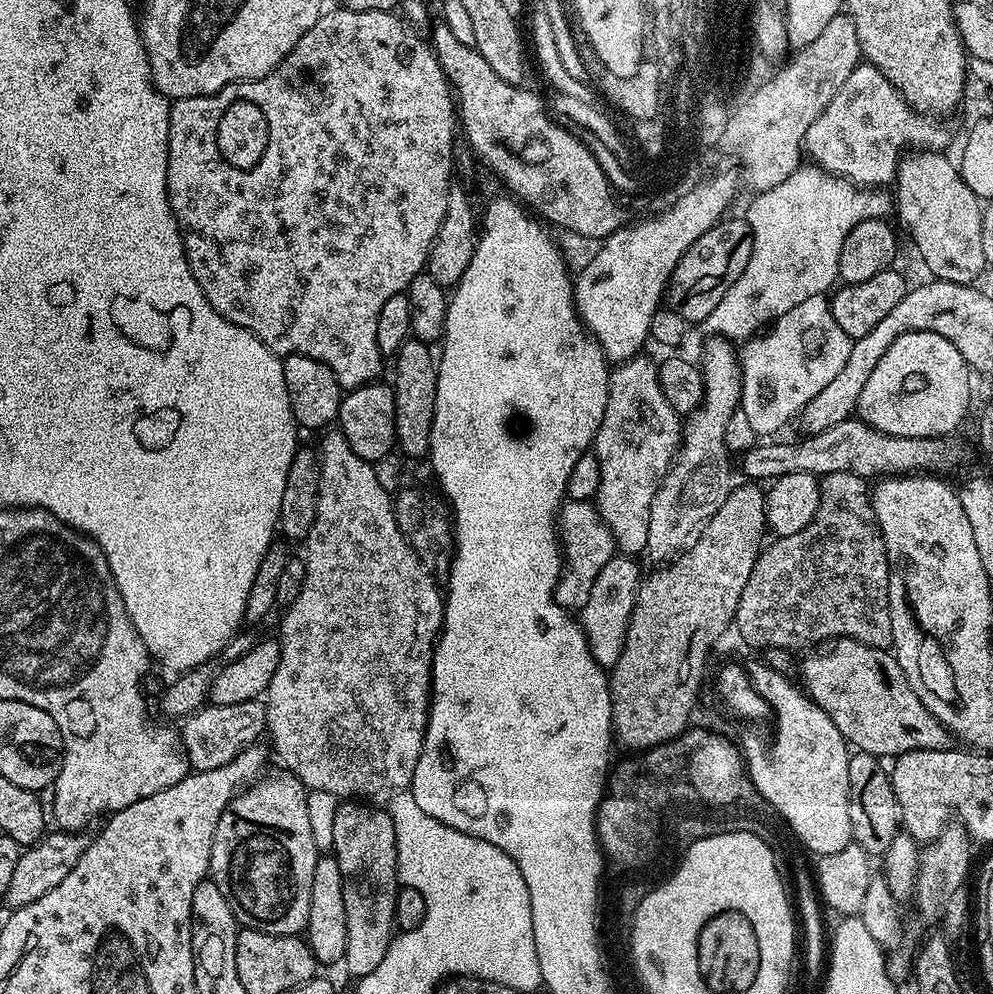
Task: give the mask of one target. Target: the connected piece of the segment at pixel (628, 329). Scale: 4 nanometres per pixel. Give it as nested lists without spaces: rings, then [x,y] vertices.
[[[720,172],[717,176],[694,185],[685,196],[677,195],[674,202],[665,207],[669,207],[665,212],[660,212],[657,216],[648,216],[637,224],[625,223],[614,234],[605,236],[597,247],[601,248],[589,258],[588,265],[580,273],[575,273],[572,298],[576,306],[576,314],[584,323],[584,327],[600,343],[600,348],[609,362],[628,360],[643,349],[640,347],[644,343],[646,345],[649,343],[650,318],[654,318],[654,314],[662,306],[668,280],[674,274],[674,266],[678,266],[682,254],[686,254],[686,250],[694,246],[694,242],[698,242],[698,238],[702,238],[706,230],[720,223],[727,213],[724,211],[731,206],[735,196],[735,178],[728,172]]]

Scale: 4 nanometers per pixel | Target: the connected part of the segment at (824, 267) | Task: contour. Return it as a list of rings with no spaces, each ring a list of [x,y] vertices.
[[[801,166],[780,186],[753,195],[752,205],[746,213],[754,238],[750,262],[746,262],[746,270],[738,274],[738,282],[734,282],[734,286],[726,290],[722,302],[718,302],[718,306],[714,306],[714,310],[710,310],[710,314],[702,321],[702,328],[708,331],[707,335],[723,336],[733,342],[747,341],[765,326],[775,322],[779,316],[786,314],[786,310],[794,310],[798,302],[825,295],[837,283],[840,274],[838,254],[842,254],[842,242],[846,242],[846,234],[850,234],[850,230],[858,226],[858,222],[878,220],[887,217],[887,212],[893,211],[893,201],[889,193],[887,196],[884,192],[887,191],[857,186],[822,168]]]

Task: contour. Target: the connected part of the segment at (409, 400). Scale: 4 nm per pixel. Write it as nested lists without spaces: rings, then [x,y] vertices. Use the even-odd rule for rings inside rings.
[[[409,338],[394,353],[396,360],[396,380],[394,379],[394,422],[396,442],[405,457],[424,456],[430,452],[432,419],[436,409],[438,390],[438,360],[423,340]]]

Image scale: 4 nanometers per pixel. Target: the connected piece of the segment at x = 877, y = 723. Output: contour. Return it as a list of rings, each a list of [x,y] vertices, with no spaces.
[[[848,636],[833,639],[821,652],[812,652],[798,664],[798,676],[804,679],[803,691],[838,726],[838,730],[853,749],[868,752],[877,758],[895,758],[910,750],[942,750],[949,747],[950,733],[943,724],[922,706],[918,694],[910,686],[902,666],[891,651],[875,648]]]

